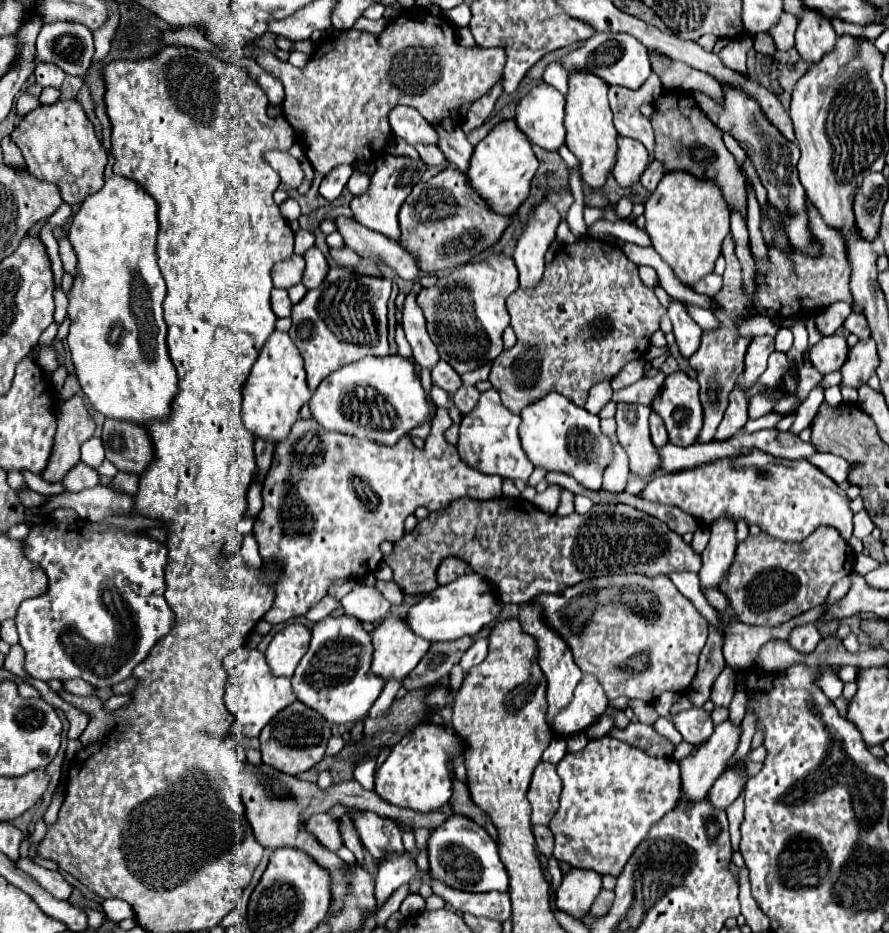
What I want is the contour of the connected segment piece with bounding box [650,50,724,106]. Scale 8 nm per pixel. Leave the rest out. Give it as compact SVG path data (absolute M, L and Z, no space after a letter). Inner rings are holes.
M650 50L650 60L652 60L652 68L660 76L664 88L698 90L698 92L710 96L720 106L724 104L724 88L710 74L696 70L692 66L686 66L684 62L678 62L678 60L668 60L668 62L656 60L656 52L652 52L652 50Z

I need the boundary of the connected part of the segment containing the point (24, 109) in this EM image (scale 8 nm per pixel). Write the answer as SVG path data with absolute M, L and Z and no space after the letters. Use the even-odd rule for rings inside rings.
M28 92L20 94L20 96L18 96L18 100L16 100L16 110L18 110L18 116L24 116L24 114L32 112L32 110L34 110L34 108L38 108L38 106L40 106L40 100L38 100L36 96L28 94Z

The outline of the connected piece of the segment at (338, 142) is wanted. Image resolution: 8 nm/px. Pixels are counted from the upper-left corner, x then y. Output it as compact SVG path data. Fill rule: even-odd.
M420 6L414 8L414 18L404 10L400 18L394 18L378 36L356 28L342 30L338 36L330 34L328 40L318 42L316 52L304 68L290 66L290 62L278 60L270 50L262 50L258 46L252 46L252 52L256 52L256 62L284 84L284 118L294 128L294 134L302 140L304 156L322 176L330 174L340 164L374 162L380 154L384 154L392 140L388 112L398 104L414 106L434 126L444 118L460 122L468 106L484 96L502 78L502 70L506 66L504 48L460 46L454 40L454 26L442 16L434 18Z

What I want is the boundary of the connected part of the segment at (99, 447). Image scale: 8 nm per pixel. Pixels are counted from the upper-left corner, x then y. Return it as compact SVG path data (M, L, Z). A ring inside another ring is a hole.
M88 438L82 444L82 462L90 468L98 468L104 462L104 444L100 438Z

